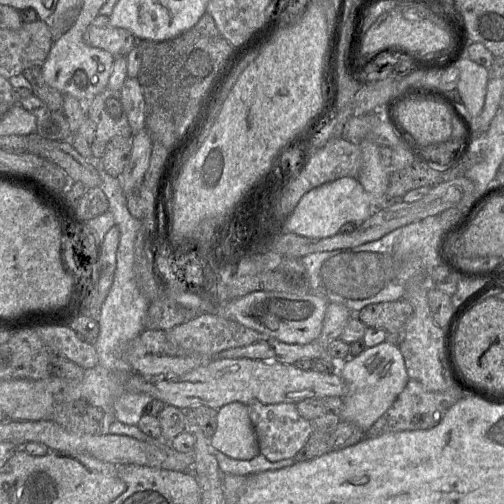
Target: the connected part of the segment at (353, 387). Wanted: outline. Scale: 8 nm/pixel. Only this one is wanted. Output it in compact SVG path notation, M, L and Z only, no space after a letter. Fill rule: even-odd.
M387 341L366 348L357 357L339 363L338 374L346 384L339 419L358 426L364 432L391 407L409 381L399 347Z

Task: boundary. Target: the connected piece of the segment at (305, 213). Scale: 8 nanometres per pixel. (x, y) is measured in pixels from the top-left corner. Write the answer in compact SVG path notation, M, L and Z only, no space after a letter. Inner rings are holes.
M357 177L339 178L305 193L289 216L283 233L294 233L310 239L331 237L344 224L362 224L382 206L378 199L364 190Z

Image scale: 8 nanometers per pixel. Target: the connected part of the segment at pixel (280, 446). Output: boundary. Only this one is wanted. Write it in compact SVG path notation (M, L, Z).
M254 402L247 407L256 434L259 454L270 462L292 458L304 446L309 435L313 432L310 421L298 414L294 403L265 405Z

